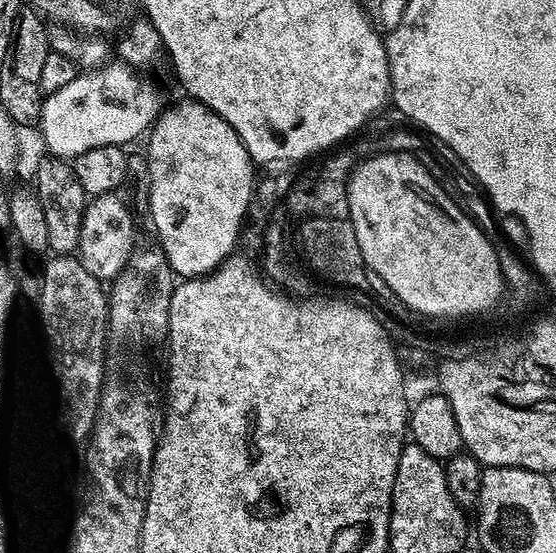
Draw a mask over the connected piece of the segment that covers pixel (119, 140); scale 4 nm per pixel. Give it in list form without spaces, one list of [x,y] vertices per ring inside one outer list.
[[[111,60],[95,69],[84,69],[69,84],[46,95],[42,99],[43,119],[39,122],[46,151],[60,159],[74,160],[81,152],[89,152],[89,148],[126,147],[134,138],[142,139],[155,125],[161,103],[154,84],[143,82],[139,74],[142,73]]]

